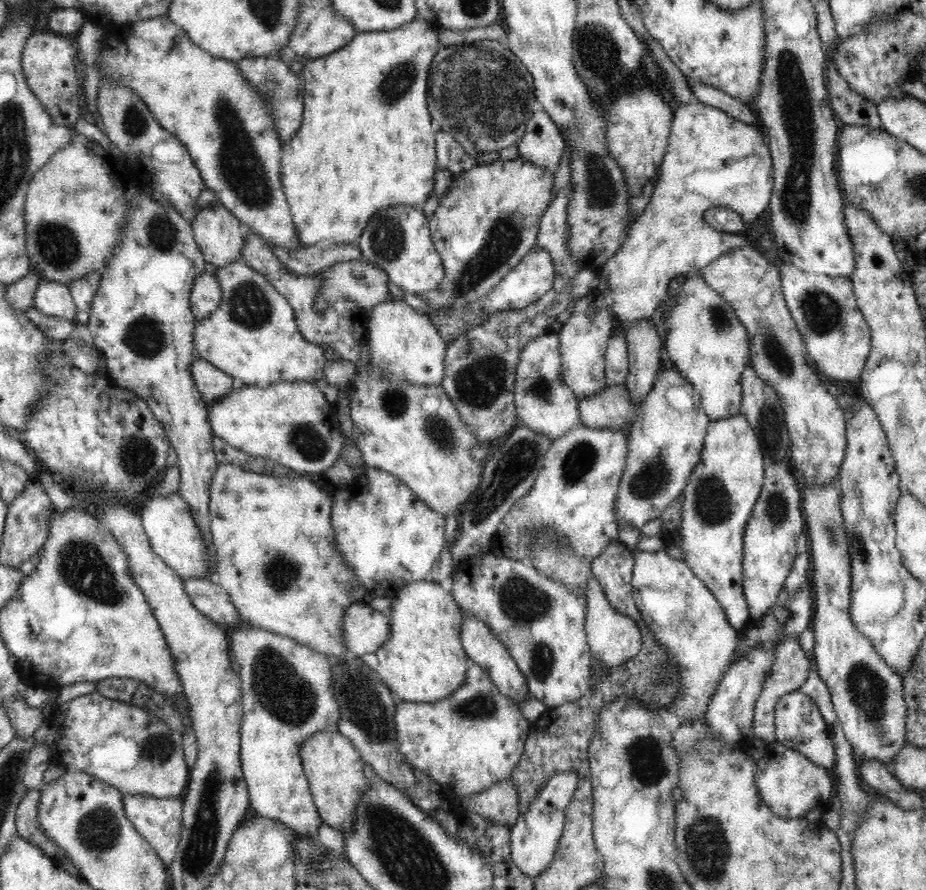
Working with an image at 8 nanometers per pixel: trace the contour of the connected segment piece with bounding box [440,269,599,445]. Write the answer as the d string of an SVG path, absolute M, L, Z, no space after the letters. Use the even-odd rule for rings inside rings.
M582 269L576 274L571 285L575 285L570 292L556 292L553 288L546 292L536 302L530 302L522 310L502 310L494 312L492 316L477 326L472 326L469 331L459 335L459 337L449 343L446 348L444 360L444 369L446 374L442 378L440 385L452 403L456 405L456 411L462 415L462 419L474 429L476 439L487 445L490 441L500 438L505 434L510 434L512 430L520 423L517 417L516 407L514 404L514 382L516 380L516 366L520 362L520 352L522 348L534 340L536 336L548 335L557 330L559 319L565 310L568 310L569 304L578 298L595 291L599 286L599 276L592 269Z

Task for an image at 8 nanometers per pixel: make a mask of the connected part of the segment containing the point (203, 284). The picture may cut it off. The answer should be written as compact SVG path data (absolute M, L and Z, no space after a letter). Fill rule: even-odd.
M200 272L190 290L192 314L197 320L210 316L222 302L222 289L216 276Z

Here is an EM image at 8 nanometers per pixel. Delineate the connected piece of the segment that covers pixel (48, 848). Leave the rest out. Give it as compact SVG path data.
M40 789L27 790L15 814L17 834L24 837L26 841L38 845L55 861L62 861L65 859L64 849L58 846L54 839L50 839L44 829L40 828L38 802L40 802Z

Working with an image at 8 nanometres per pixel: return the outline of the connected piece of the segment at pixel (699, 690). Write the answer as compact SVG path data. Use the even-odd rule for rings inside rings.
M664 548L658 552L636 549L633 551L633 556L632 598L640 609L644 623L656 634L660 645L666 650L670 665L676 665L682 673L680 696L676 696L674 704L670 704L666 710L682 718L680 725L690 723L694 719L704 719L709 698L714 694L718 683L730 667L731 658L739 641L739 631L730 625L714 593L694 574L684 560L670 557Z

